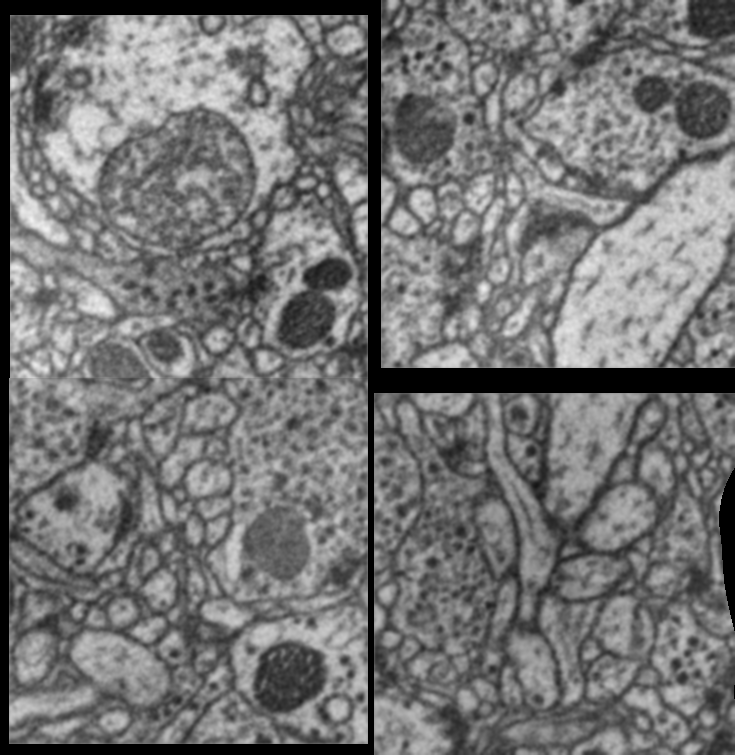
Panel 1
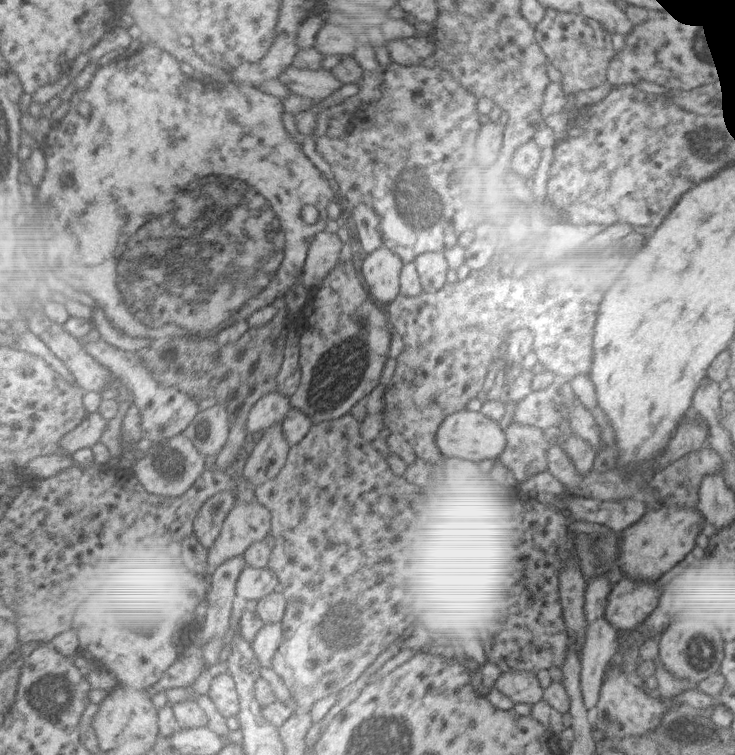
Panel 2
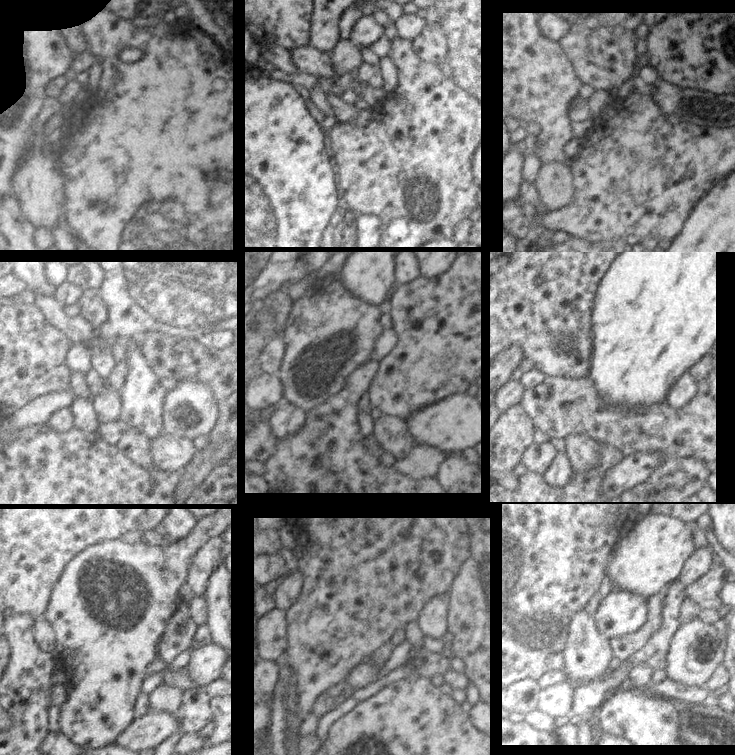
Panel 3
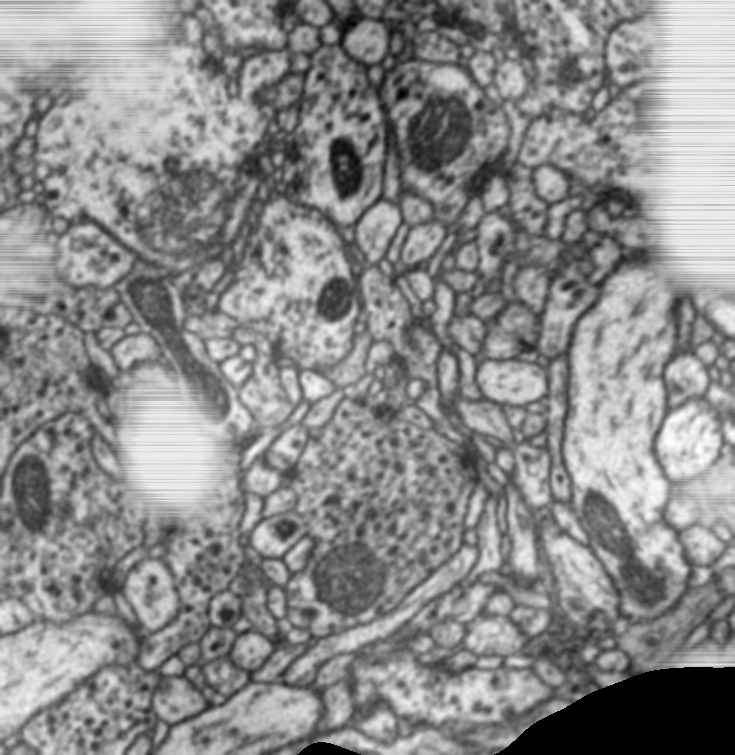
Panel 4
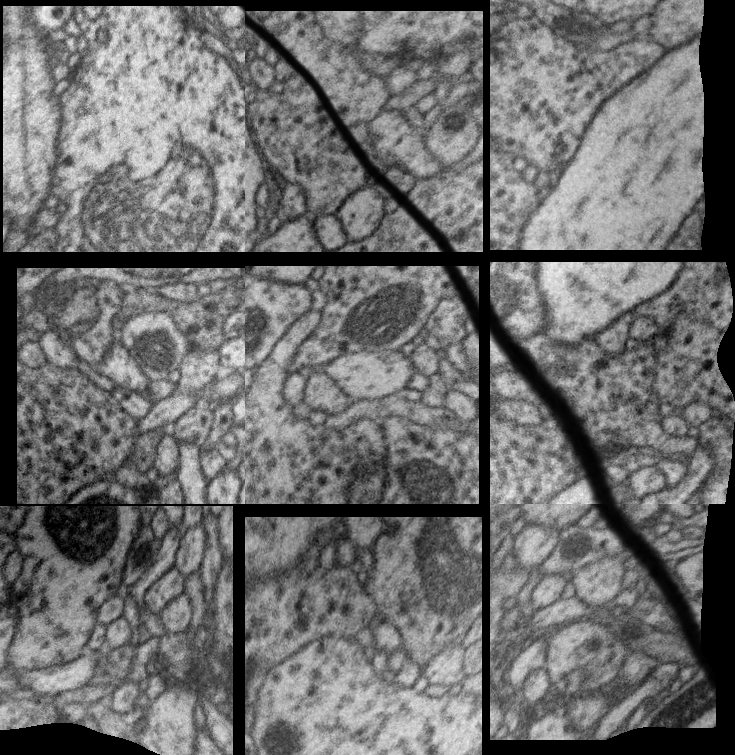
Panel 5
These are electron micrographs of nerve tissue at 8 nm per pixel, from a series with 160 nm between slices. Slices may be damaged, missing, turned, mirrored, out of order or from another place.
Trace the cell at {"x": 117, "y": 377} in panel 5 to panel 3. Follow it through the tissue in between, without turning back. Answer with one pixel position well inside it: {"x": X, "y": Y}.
{"x": 143, "y": 398}

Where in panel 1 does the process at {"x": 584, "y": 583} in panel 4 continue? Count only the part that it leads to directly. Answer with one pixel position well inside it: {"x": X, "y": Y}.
{"x": 536, "y": 666}

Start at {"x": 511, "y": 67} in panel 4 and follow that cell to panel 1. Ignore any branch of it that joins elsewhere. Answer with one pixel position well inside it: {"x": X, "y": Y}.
{"x": 522, "y": 89}

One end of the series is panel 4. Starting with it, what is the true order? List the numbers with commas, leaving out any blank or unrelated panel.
4, 1, 2, 3, 5

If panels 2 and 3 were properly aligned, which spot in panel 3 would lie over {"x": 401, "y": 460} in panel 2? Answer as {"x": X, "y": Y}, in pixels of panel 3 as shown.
{"x": 393, "y": 439}

